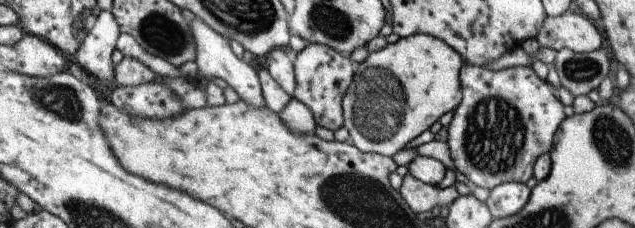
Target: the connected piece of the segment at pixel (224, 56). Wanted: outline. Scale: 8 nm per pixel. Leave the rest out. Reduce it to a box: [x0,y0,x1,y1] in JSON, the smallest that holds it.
[190,19,264,109]

